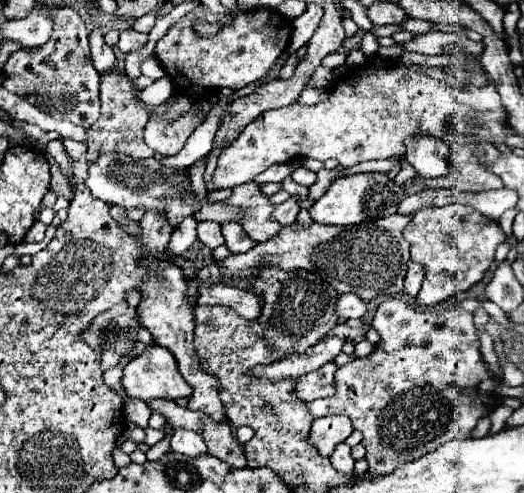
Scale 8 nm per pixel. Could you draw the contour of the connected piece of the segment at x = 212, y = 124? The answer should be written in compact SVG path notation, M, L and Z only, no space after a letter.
M220 96L220 102L214 106L214 110L208 114L208 118L190 134L190 138L186 140L182 152L178 152L174 156L160 158L160 162L162 164L168 164L172 168L188 168L196 160L204 158L210 152L210 148L212 148L212 138L216 134L220 116L222 116L222 112L224 112L224 108L228 104L230 104L230 100L226 96Z

